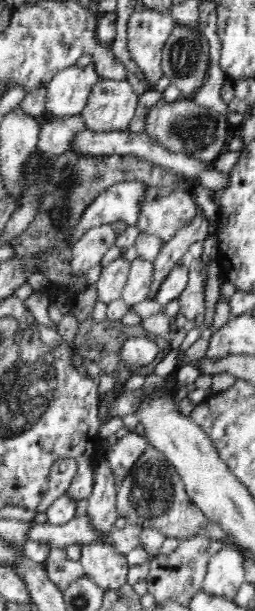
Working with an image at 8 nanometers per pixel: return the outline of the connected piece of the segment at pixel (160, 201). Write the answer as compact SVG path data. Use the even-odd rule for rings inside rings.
M176 189L161 198L148 197L137 221L142 232L156 234L162 243L172 240L200 209L192 190Z

